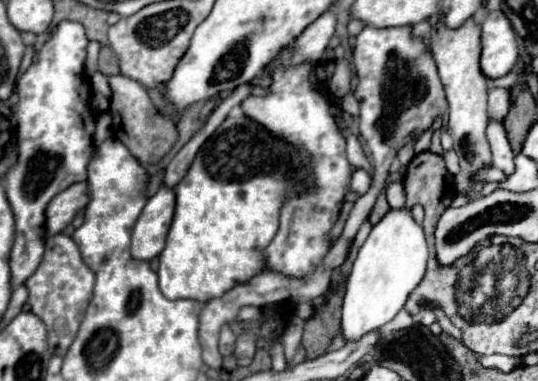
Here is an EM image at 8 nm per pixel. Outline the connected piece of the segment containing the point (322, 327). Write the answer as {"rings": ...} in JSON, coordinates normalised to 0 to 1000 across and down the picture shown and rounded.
{"rings":[[[638,759],[626,769],[608,774],[604,801],[597,801],[578,837],[567,843],[563,869],[563,911],[571,921],[571,937],[586,942],[604,927],[615,885],[630,874],[634,848],[634,795],[638,795]]]}

